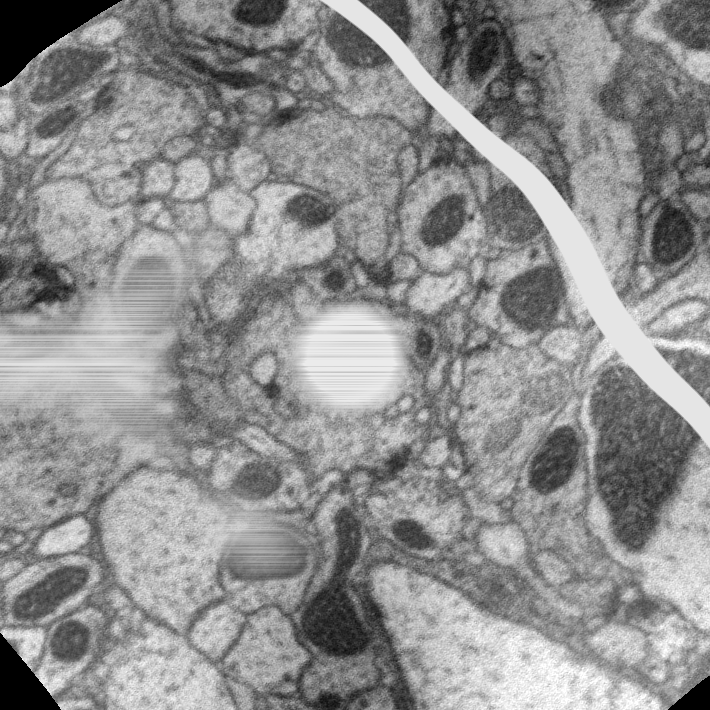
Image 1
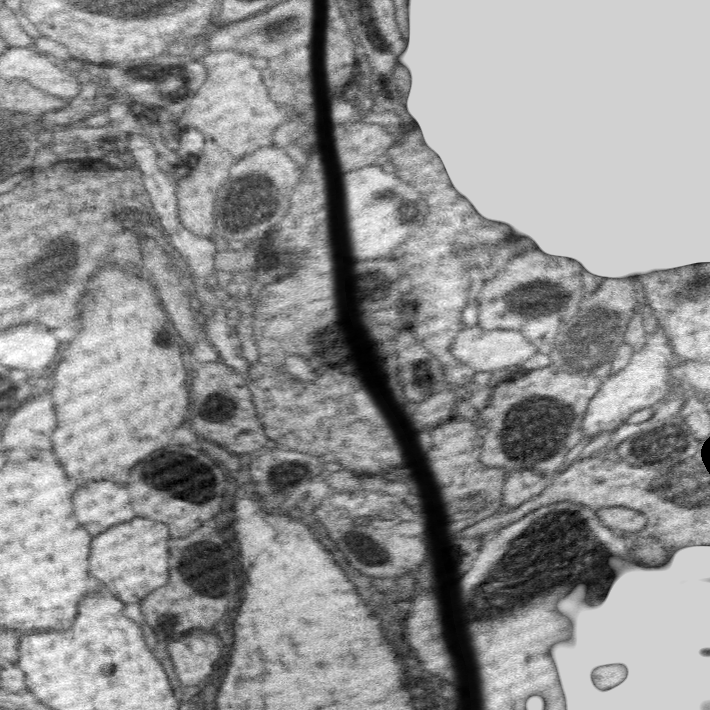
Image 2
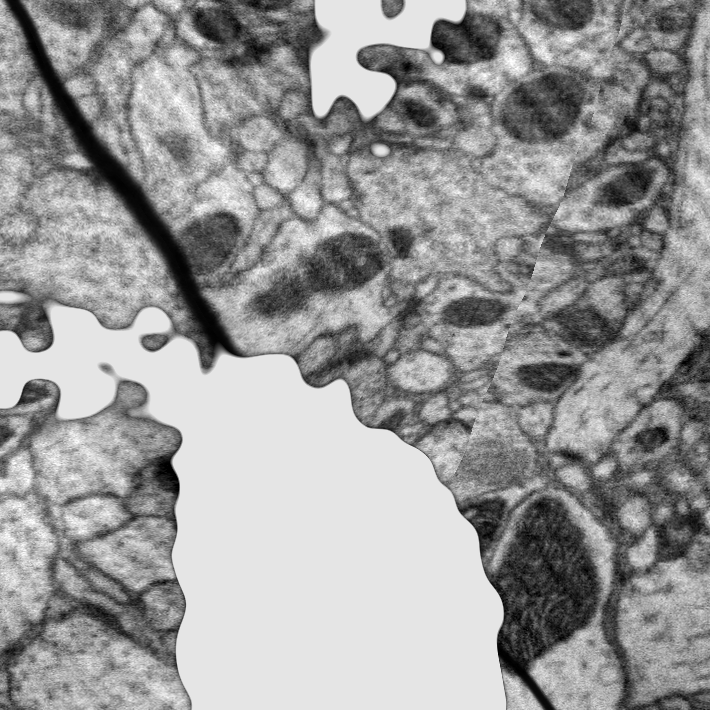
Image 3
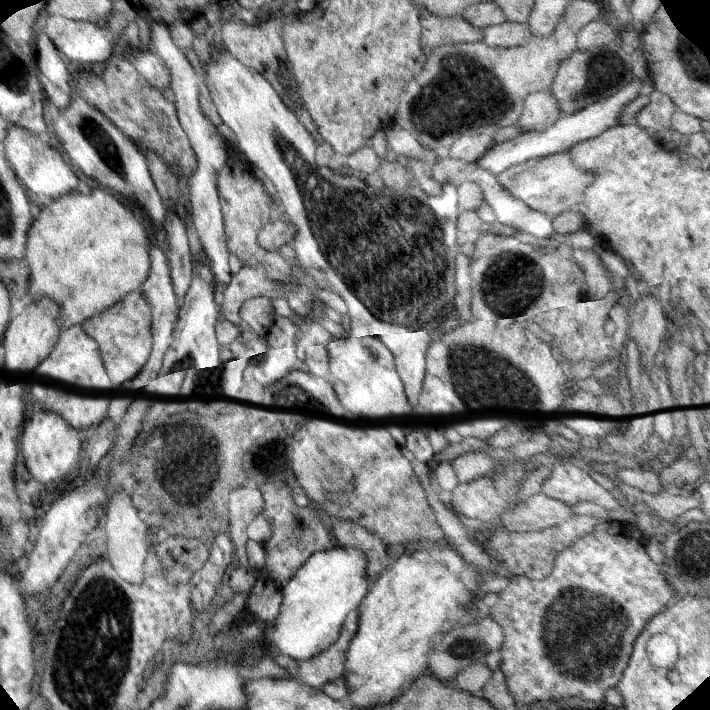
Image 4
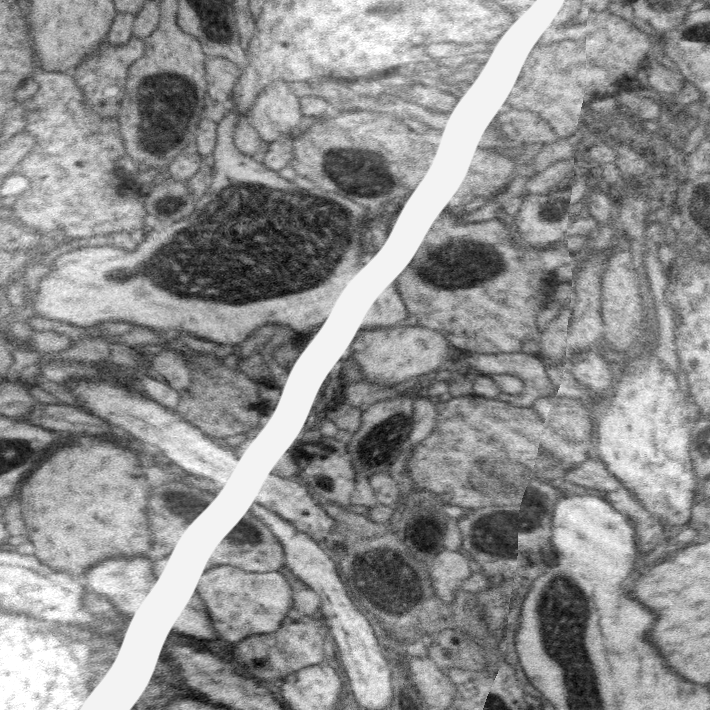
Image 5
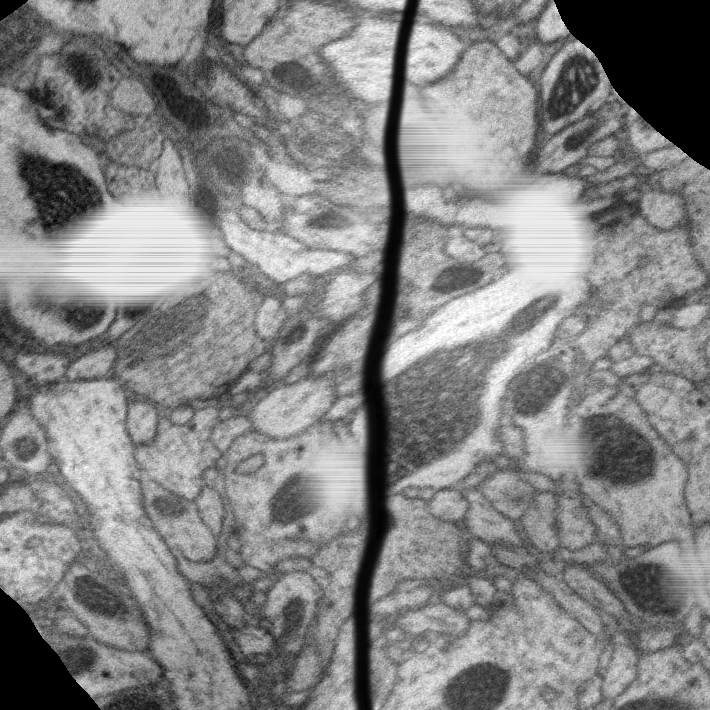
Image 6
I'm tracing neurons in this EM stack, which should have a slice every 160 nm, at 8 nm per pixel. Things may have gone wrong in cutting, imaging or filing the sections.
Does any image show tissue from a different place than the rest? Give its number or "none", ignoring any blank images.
none

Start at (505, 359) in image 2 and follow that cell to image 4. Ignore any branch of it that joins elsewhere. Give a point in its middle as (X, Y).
(364, 376)

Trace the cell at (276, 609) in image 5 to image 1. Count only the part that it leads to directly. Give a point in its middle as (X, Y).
(268, 658)

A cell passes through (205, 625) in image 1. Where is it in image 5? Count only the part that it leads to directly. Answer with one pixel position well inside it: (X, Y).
(125, 580)

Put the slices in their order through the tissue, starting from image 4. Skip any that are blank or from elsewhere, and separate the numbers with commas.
4, 5, 6, 3, 1, 2

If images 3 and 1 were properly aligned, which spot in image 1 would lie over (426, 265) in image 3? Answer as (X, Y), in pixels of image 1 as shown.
(367, 203)

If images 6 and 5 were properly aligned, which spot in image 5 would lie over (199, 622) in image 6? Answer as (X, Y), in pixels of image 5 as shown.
(664, 201)

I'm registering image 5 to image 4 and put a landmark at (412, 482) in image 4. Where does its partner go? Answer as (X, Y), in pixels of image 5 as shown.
(538, 419)

